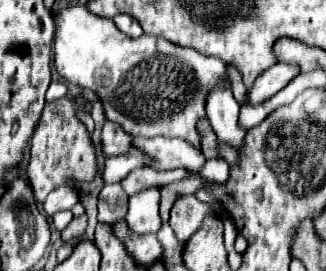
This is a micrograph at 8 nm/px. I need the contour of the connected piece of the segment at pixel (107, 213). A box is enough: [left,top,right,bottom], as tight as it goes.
[99,185,127,223]

